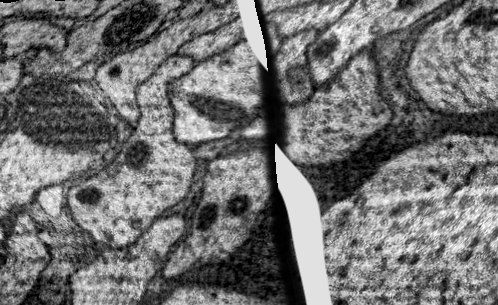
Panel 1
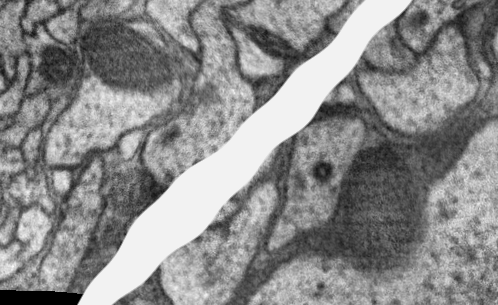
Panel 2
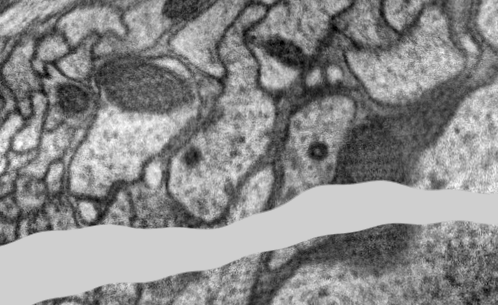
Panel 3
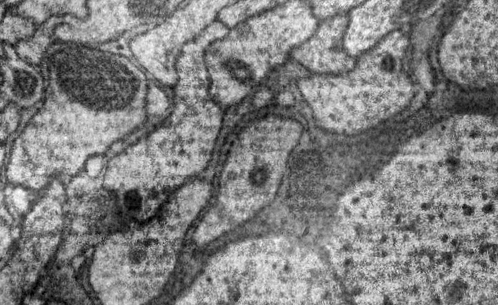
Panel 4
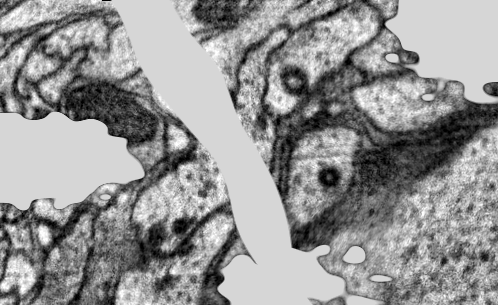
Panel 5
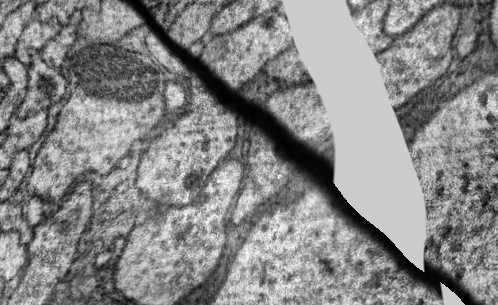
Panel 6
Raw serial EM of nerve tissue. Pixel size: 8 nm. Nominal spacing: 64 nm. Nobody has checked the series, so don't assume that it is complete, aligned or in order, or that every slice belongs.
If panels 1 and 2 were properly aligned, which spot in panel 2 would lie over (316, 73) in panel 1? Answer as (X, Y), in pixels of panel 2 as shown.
(414, 44)

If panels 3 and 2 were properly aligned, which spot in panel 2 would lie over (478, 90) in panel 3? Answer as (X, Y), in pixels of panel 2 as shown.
(488, 123)

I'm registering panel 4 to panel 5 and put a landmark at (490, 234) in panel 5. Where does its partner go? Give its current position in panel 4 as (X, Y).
(427, 230)

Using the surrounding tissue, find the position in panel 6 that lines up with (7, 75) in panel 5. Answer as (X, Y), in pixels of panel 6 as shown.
(5, 45)

